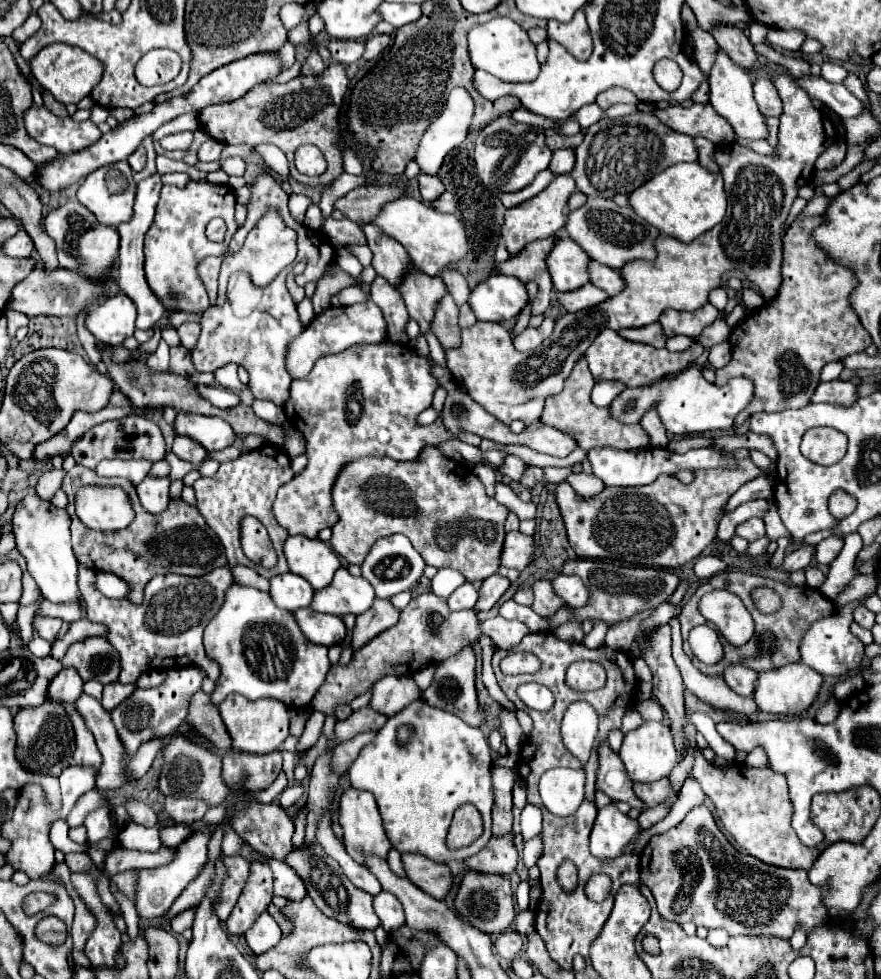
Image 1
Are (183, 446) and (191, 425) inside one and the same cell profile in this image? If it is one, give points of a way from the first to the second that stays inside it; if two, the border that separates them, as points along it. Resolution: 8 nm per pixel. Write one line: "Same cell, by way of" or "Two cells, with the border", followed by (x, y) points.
Two cells, with the border (176, 435), (188, 436), (188, 438), (198, 441), (200, 444), (202, 444), (204, 448), (206, 448), (206, 450), (209, 453)

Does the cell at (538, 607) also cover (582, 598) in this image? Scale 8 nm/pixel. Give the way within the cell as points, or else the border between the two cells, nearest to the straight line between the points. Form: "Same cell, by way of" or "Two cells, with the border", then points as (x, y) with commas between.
Two cells, with the border (550, 577), (554, 592), (557, 593), (559, 597), (561, 597), (561, 599), (565, 602), (566, 606)

